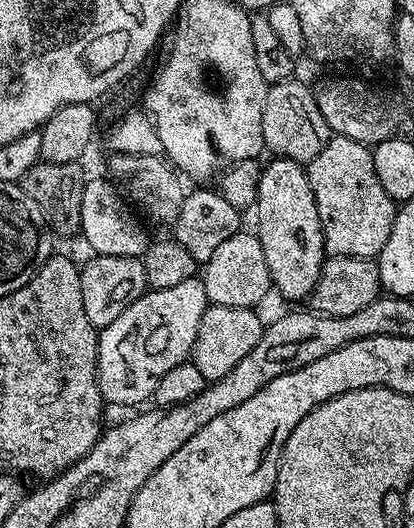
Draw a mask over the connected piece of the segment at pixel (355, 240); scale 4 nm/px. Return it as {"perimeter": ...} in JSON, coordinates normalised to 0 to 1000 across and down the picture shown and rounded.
{"perimeter":[[[800,256],[783,284],[773,284],[773,292],[763,292],[763,299],[739,318],[739,335],[763,375],[763,398],[773,405],[790,479],[797,485],[911,487],[947,443],[957,383],[937,367],[928,367],[928,352],[918,352],[918,337],[908,337],[896,282],[848,258]]]}

